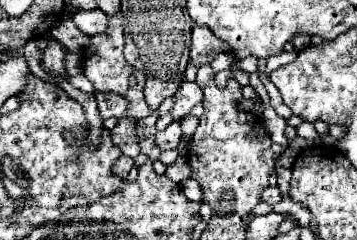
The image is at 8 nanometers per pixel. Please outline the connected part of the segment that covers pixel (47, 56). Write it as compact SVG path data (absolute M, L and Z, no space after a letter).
M52 39L52 41L48 43L46 53L44 53L42 67L48 69L48 71L54 71L54 73L60 73L60 75L68 77L66 71L64 71L64 55L66 55L66 49L62 47L62 43L56 41L56 39Z

